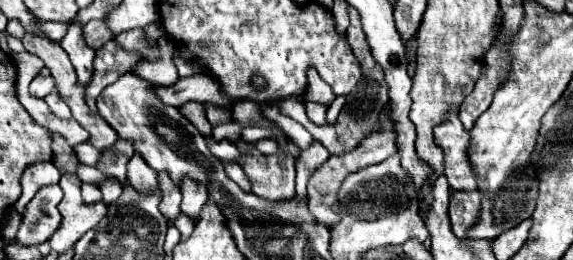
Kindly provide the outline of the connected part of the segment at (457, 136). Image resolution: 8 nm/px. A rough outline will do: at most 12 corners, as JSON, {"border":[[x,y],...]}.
{"border":[[457,113],[435,129],[445,177],[457,191],[477,191],[467,157],[469,131]]}

